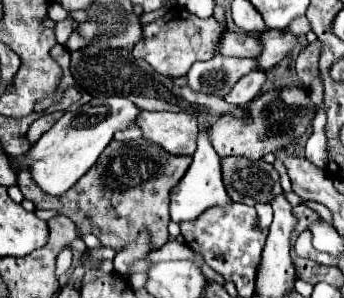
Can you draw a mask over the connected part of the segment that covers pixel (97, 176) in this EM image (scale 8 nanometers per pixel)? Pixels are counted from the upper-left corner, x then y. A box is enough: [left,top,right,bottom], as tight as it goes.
[17,138,191,252]

